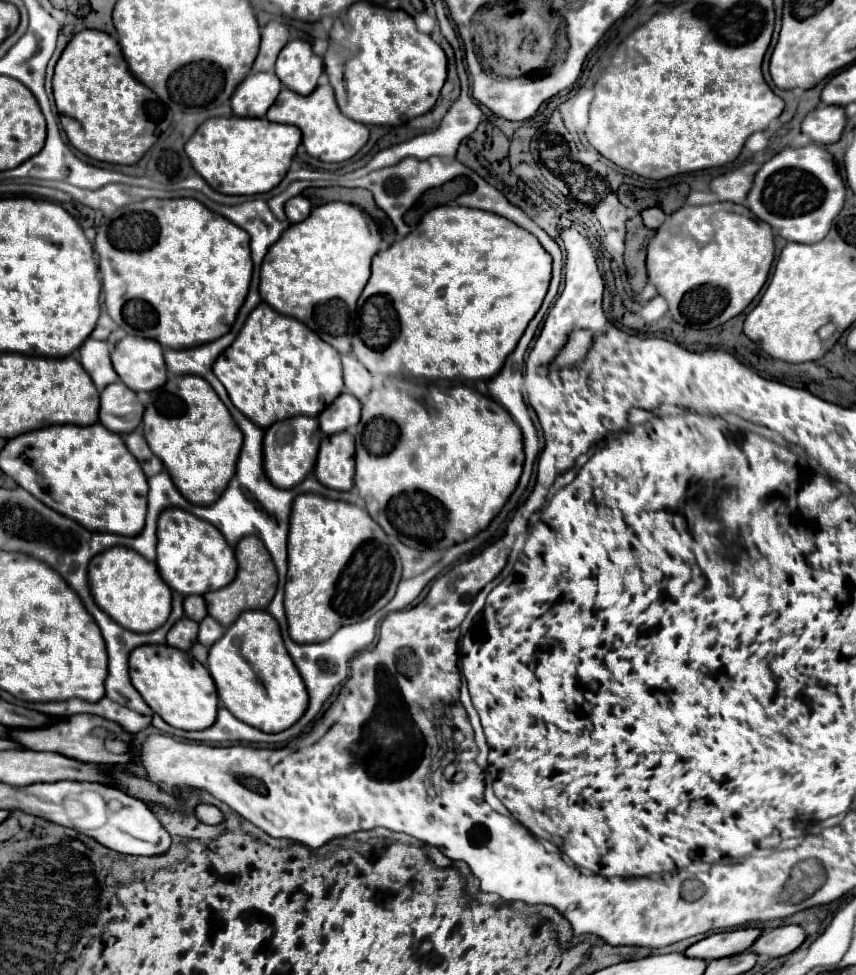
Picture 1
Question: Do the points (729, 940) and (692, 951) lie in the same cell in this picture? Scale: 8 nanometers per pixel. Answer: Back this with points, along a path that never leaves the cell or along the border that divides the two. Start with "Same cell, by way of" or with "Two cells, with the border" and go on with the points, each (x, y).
Same cell, by way of (717, 947)

